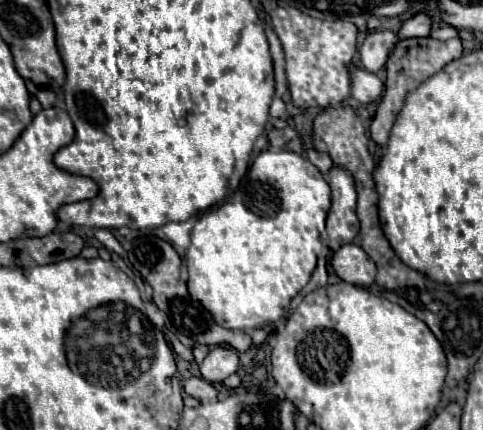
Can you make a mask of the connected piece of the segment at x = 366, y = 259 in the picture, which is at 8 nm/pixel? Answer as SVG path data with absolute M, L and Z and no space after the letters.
M344 244L332 258L334 272L350 284L372 286L376 280L374 260L356 244Z

